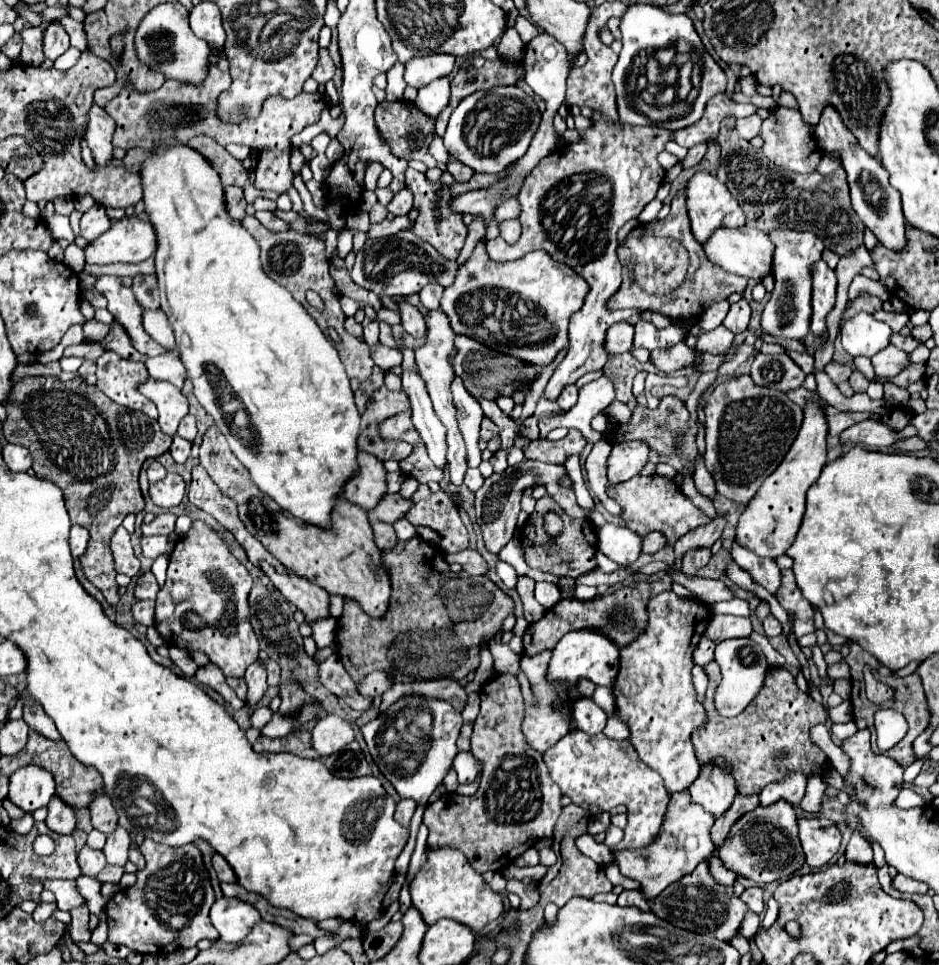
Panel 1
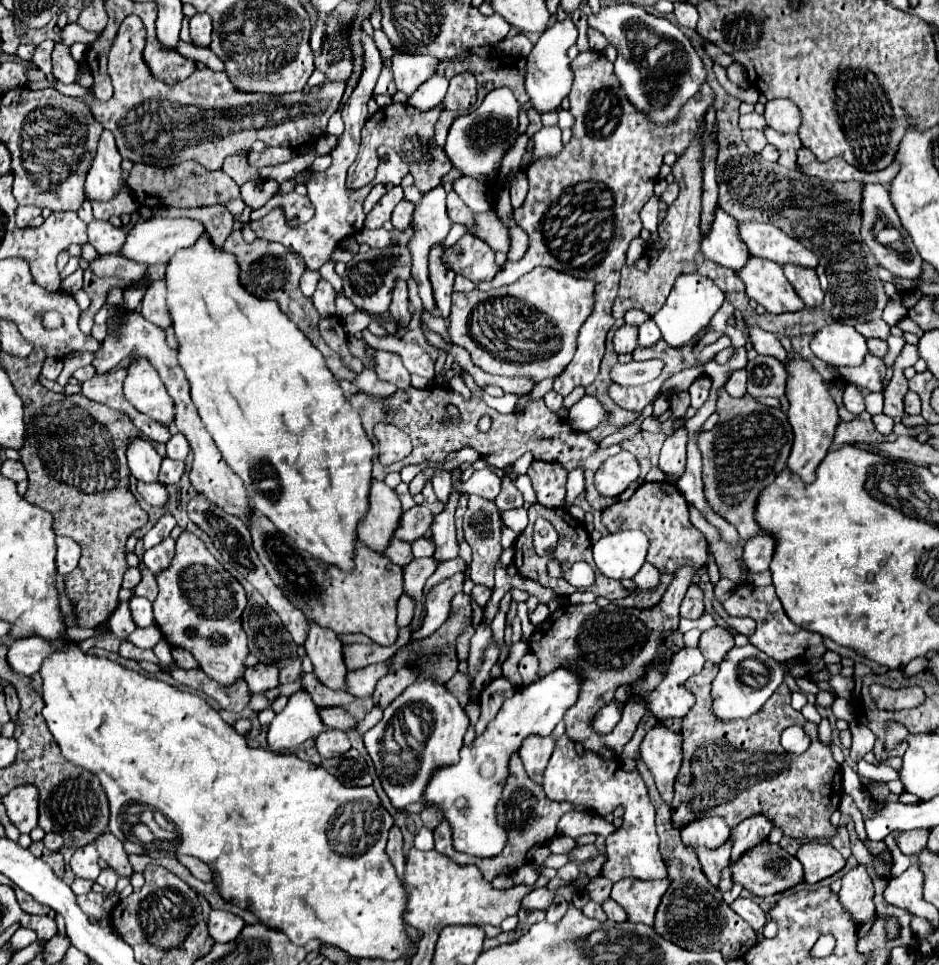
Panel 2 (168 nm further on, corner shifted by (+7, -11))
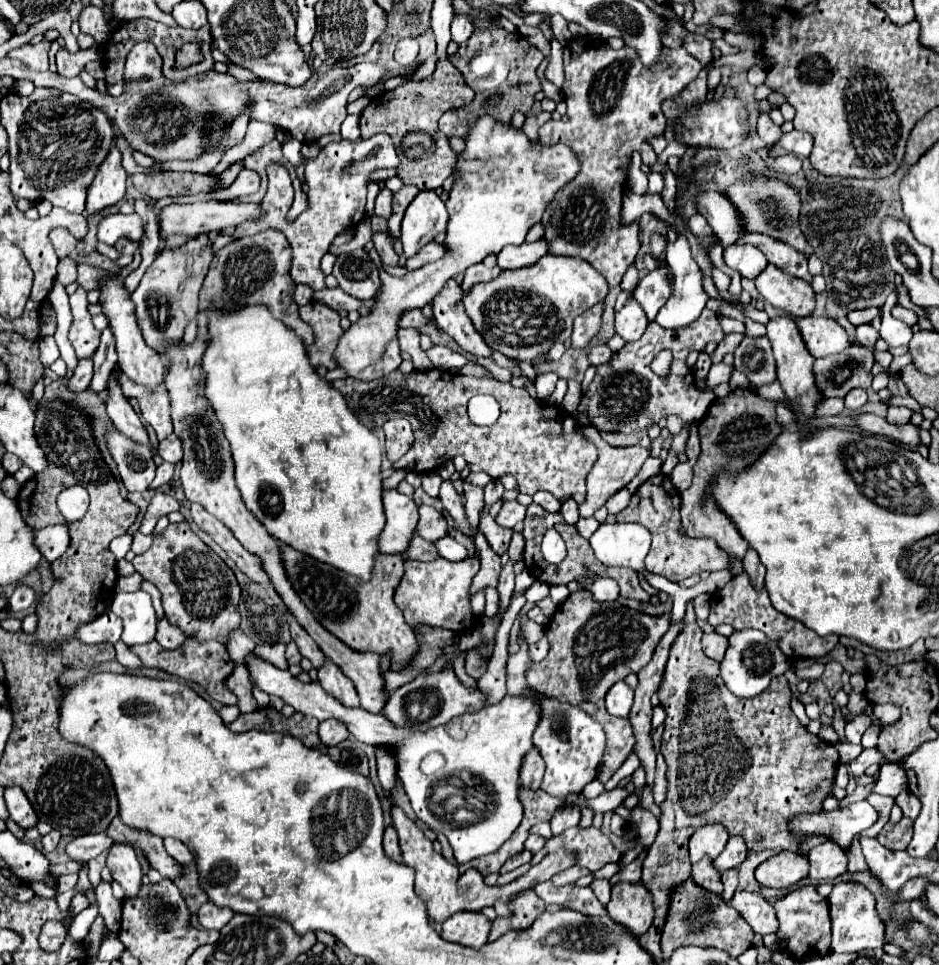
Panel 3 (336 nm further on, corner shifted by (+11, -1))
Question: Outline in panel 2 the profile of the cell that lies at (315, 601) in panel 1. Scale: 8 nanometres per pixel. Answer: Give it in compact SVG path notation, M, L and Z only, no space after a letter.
M308 620L308 636L304 640L306 654L314 664L316 678L332 690L344 690L346 666L342 660L342 644L330 628L322 628Z

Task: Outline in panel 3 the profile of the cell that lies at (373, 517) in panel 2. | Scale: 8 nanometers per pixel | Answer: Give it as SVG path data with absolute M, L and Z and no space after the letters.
M398 490L384 492L384 512L386 526L378 540L378 548L382 554L400 554L404 556L410 548L410 538L416 534L418 524L418 504L400 494Z

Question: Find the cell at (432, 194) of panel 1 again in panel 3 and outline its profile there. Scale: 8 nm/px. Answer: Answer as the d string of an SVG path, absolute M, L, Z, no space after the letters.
M456 282L452 286L444 286L444 290L438 294L438 298L434 298L432 306L434 306L436 324L448 336L452 336L464 352L482 356L482 358L492 356L494 350L490 350L490 346L486 346L484 338L478 334L478 330L474 330L474 324L470 322L468 314L464 312L462 288Z

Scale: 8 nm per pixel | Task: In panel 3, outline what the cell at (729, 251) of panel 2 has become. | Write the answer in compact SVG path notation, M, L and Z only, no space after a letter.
M728 246L724 250L724 262L726 266L730 266L732 270L738 270L740 276L754 280L758 274L762 274L762 270L766 268L768 260L754 248L754 246Z

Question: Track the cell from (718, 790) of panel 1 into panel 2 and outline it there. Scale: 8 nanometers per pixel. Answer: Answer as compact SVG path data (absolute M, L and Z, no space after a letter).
M704 816L698 820L692 820L682 828L682 842L696 848L718 848L730 838L730 828L726 822L720 820L720 816Z

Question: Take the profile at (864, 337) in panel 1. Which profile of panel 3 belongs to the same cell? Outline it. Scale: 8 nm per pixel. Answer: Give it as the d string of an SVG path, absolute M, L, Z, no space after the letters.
M802 318L798 320L802 340L814 358L828 354L840 354L850 346L846 330L832 318Z

